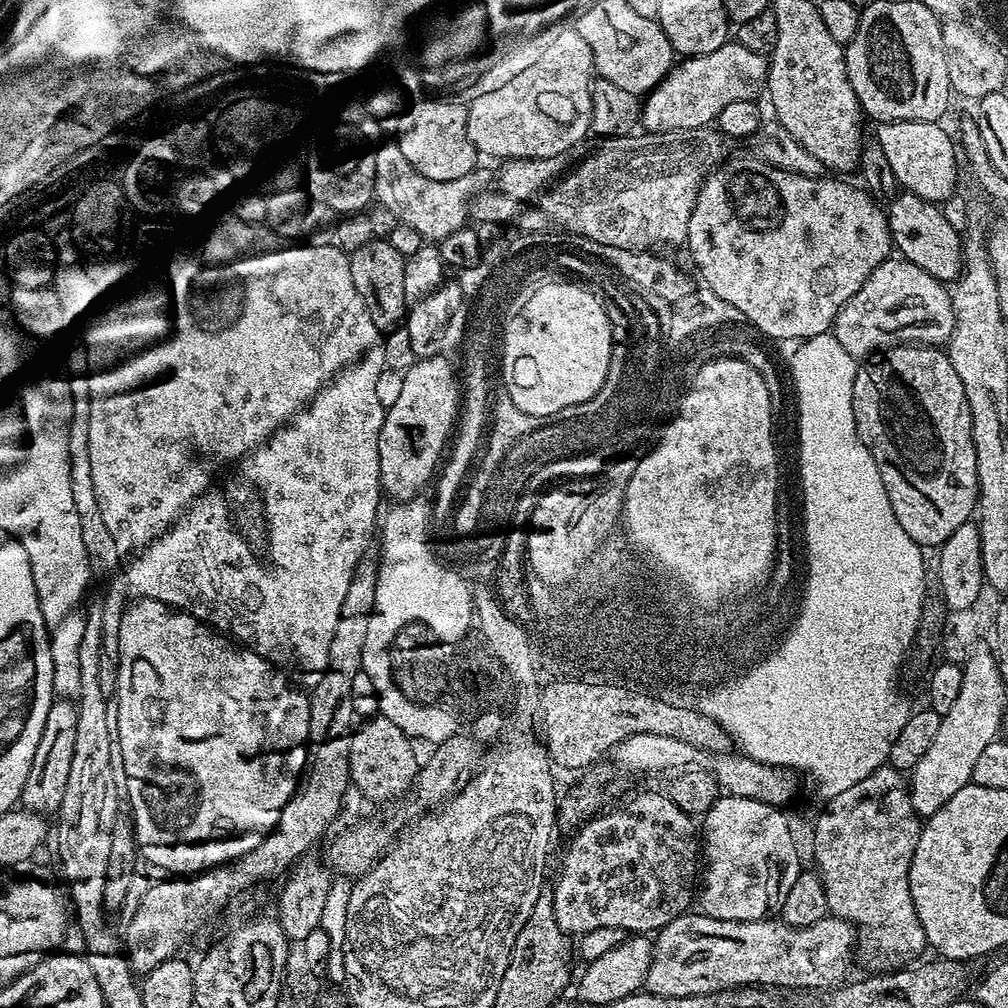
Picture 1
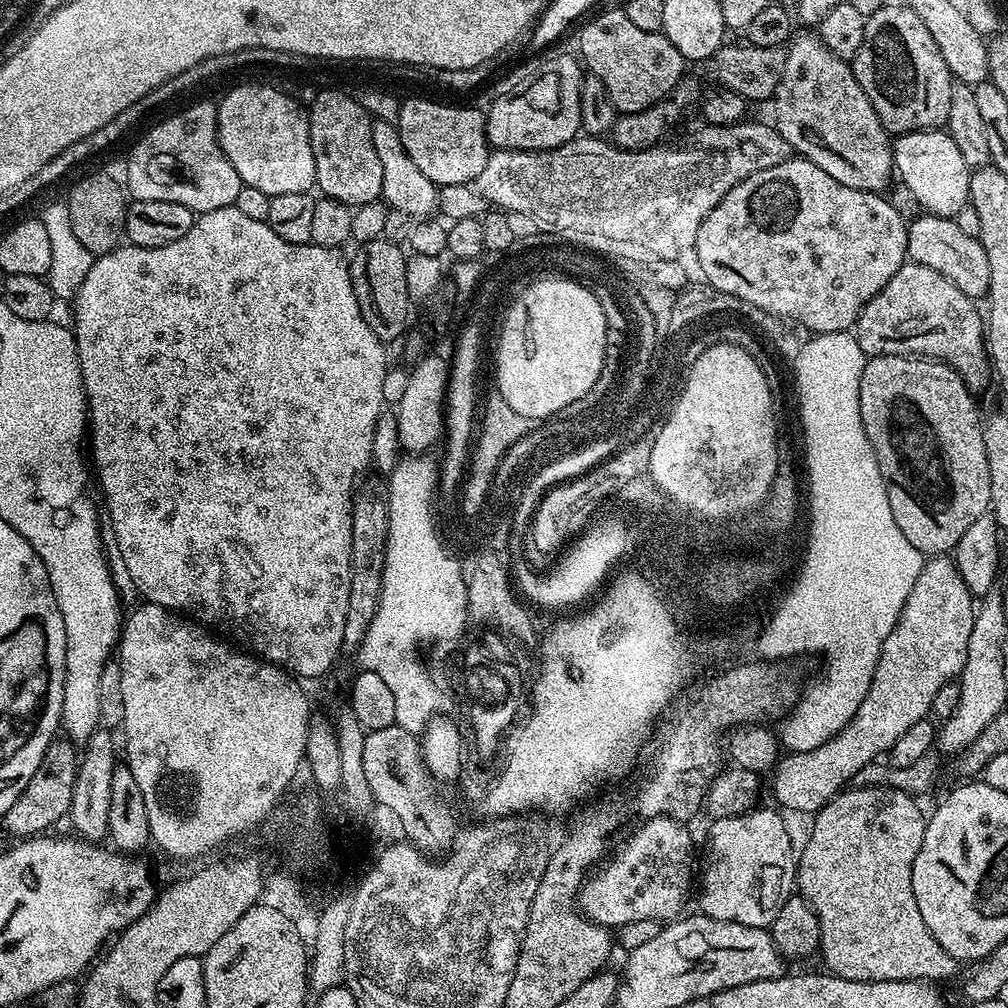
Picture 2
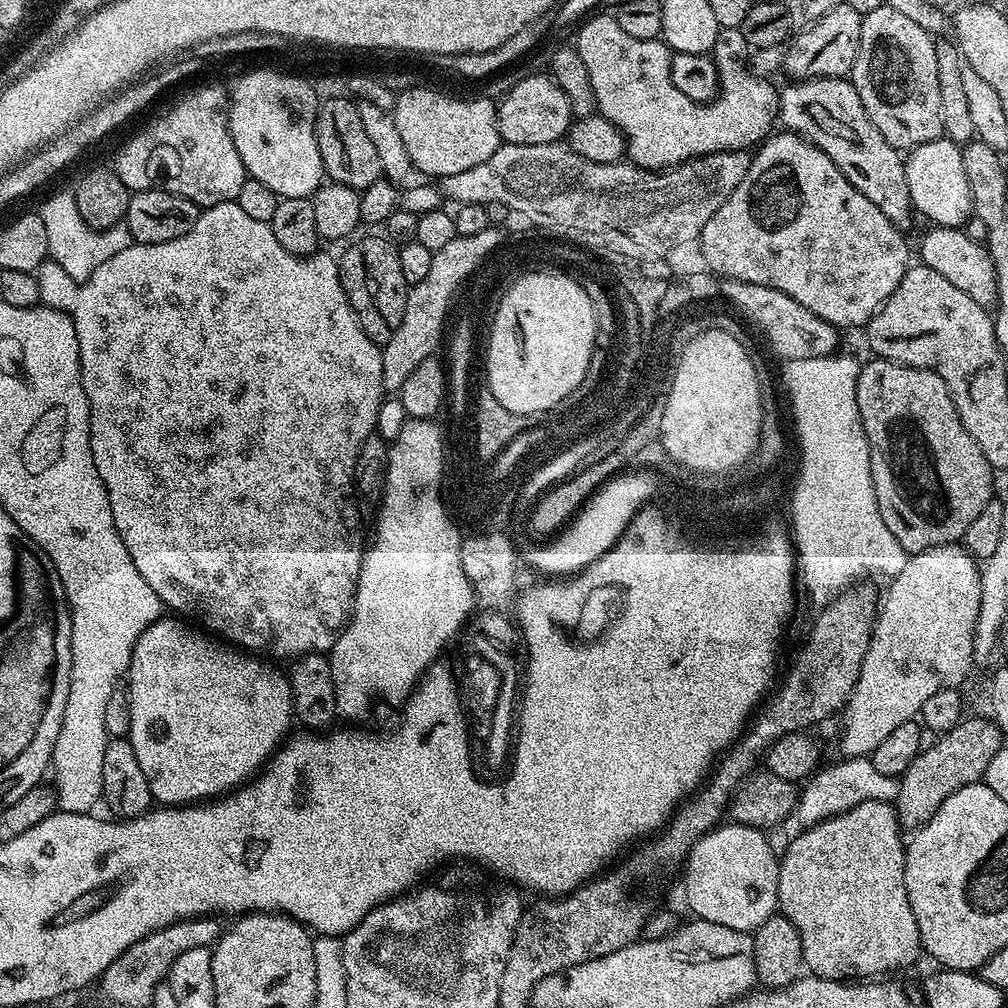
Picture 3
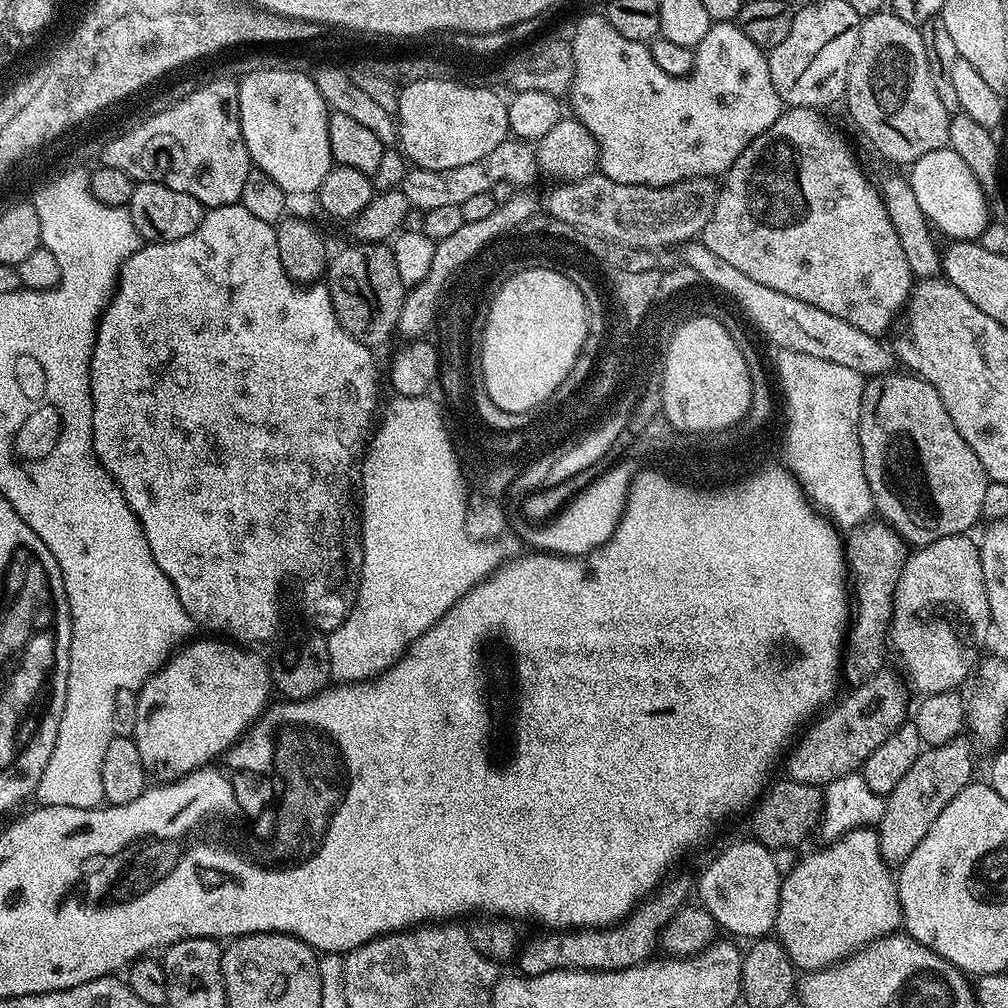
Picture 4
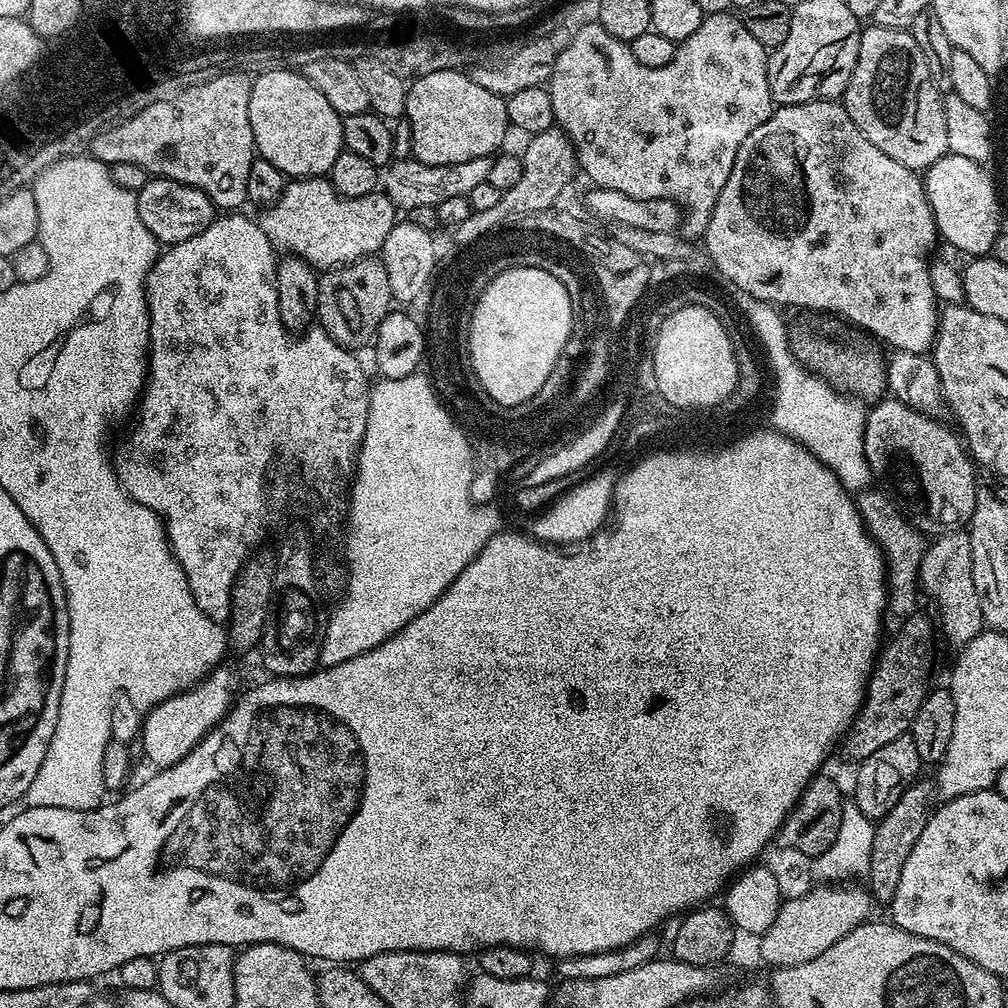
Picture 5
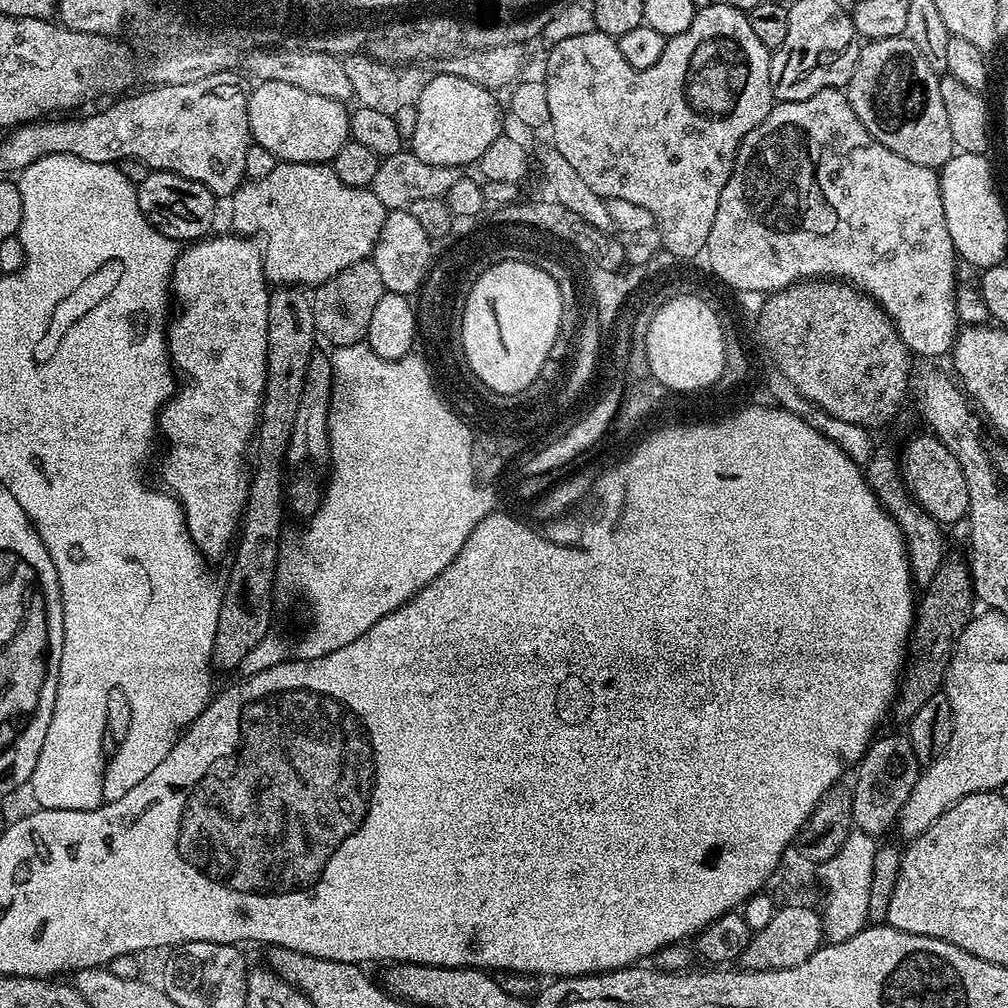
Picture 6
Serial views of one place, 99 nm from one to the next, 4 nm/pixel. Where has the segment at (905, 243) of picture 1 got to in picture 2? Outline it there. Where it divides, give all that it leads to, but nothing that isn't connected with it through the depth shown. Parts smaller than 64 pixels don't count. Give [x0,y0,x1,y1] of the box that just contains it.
[908,214,990,302]

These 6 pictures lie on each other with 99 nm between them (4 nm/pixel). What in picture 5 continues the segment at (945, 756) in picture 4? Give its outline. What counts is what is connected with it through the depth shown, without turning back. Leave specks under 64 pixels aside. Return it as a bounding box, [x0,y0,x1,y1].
[866,780,932,905]

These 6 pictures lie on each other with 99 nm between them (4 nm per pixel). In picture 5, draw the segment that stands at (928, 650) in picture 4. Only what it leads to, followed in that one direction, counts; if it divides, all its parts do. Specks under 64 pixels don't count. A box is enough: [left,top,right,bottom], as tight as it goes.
[920,530,985,646]

